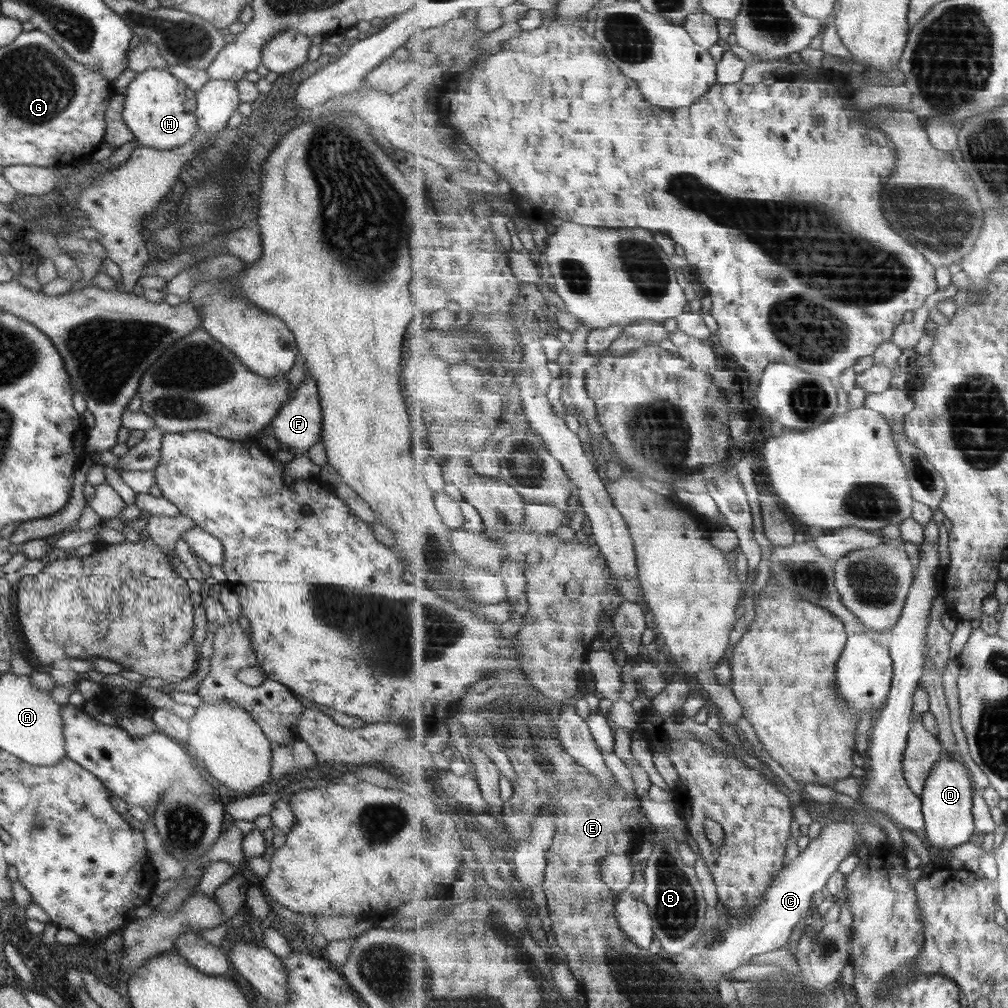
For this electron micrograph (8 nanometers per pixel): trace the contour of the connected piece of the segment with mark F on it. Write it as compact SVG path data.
M305 374L305 378L296 388L291 399L277 411L275 418L270 423L271 436L274 437L282 448L287 448L293 455L307 453L310 446L320 440L322 414L316 391L316 384Z

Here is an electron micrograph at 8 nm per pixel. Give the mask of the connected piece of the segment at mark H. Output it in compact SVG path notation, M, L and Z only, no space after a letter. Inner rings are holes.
M149 68L135 75L124 94L122 119L125 126L132 132L133 138L141 146L157 150L171 150L183 146L198 132L198 124L194 115L196 107L195 94L177 78L171 76L166 70Z

